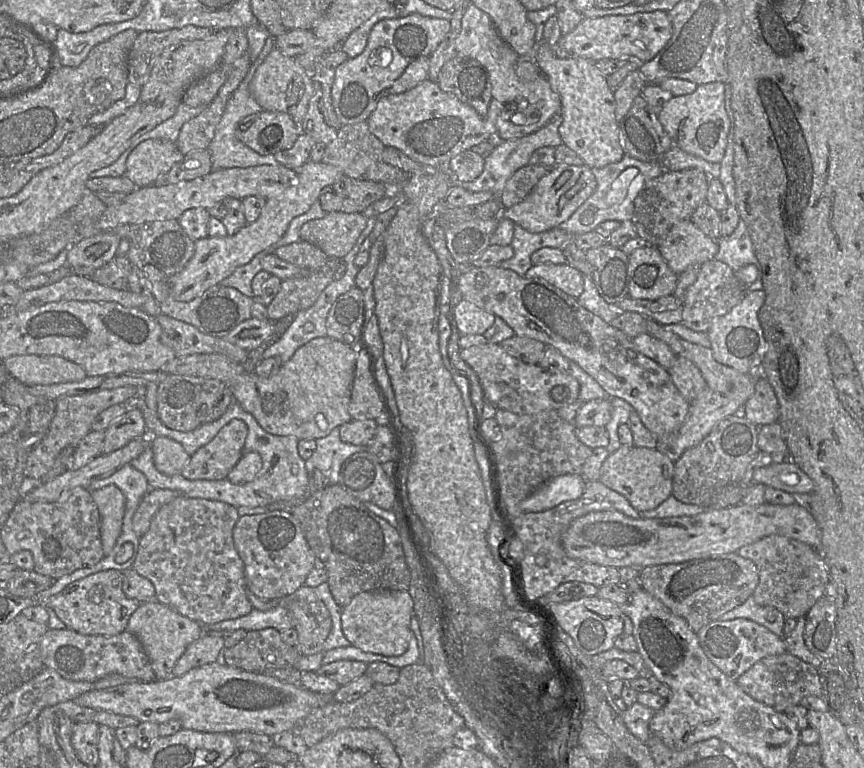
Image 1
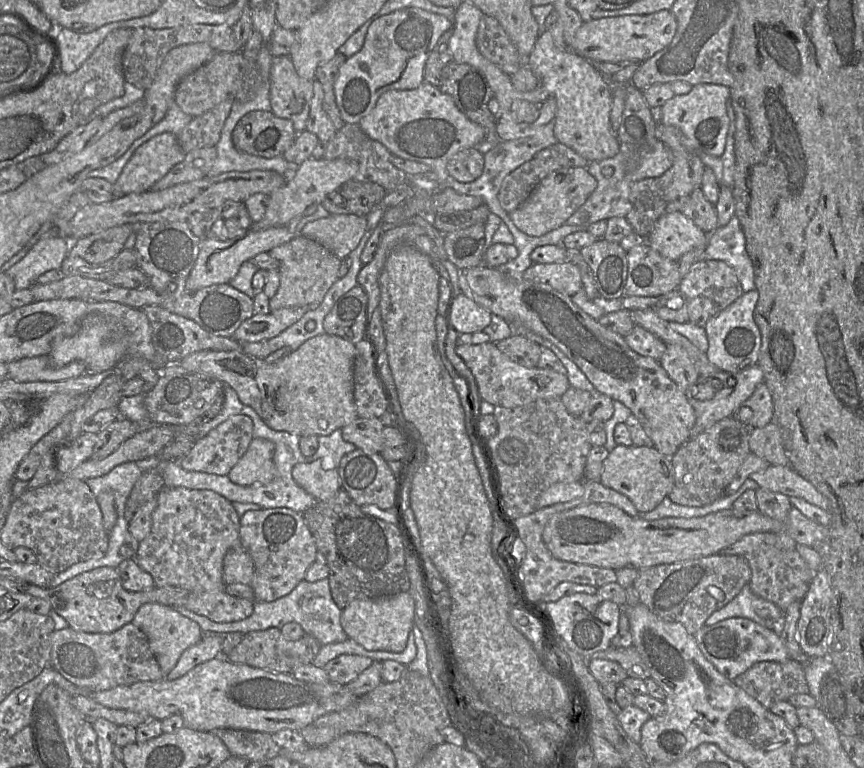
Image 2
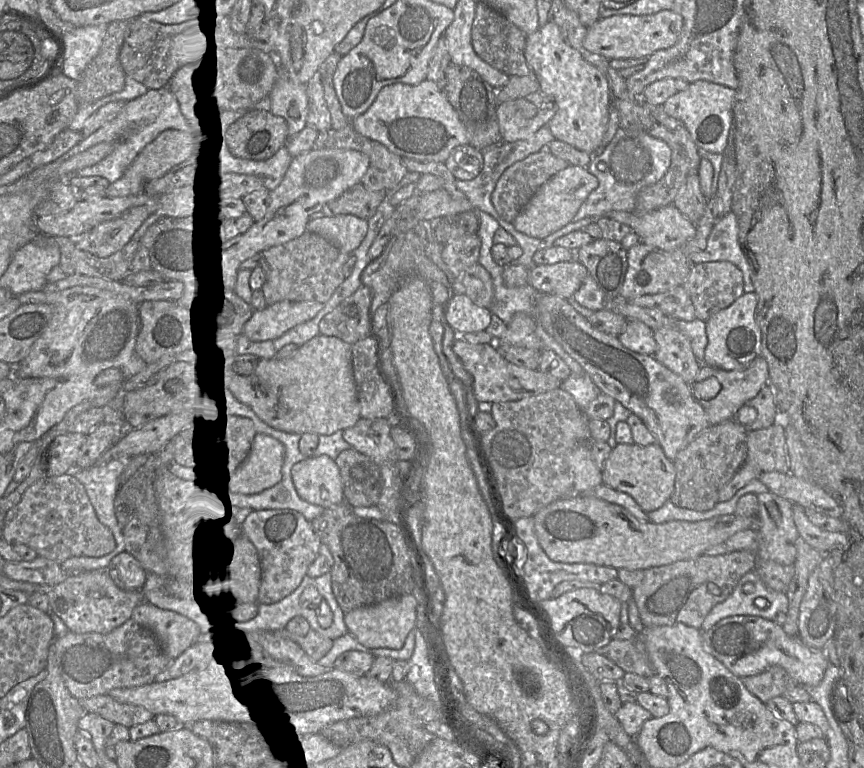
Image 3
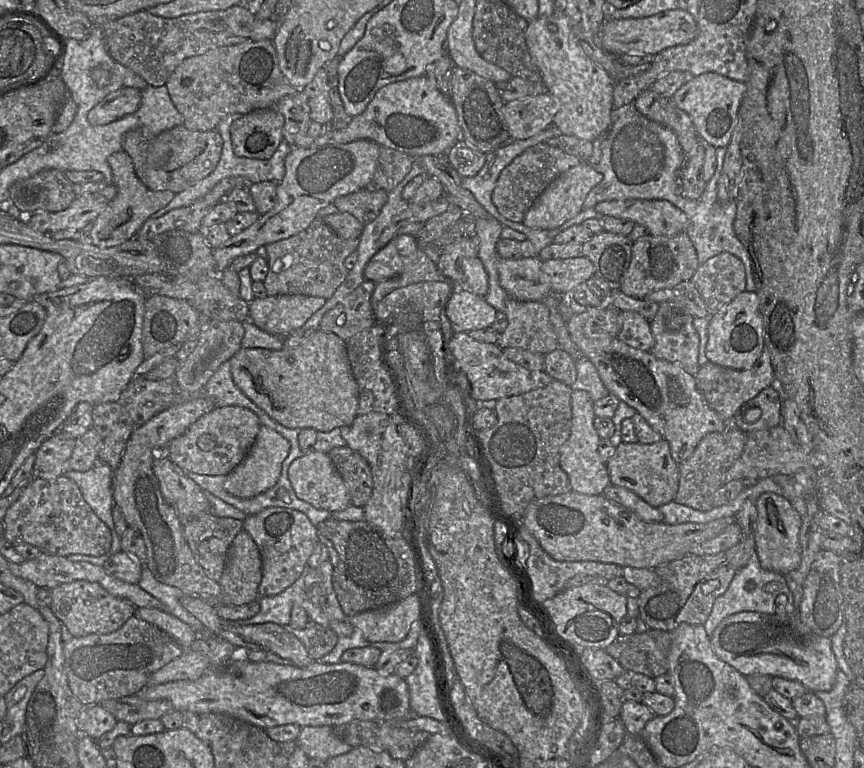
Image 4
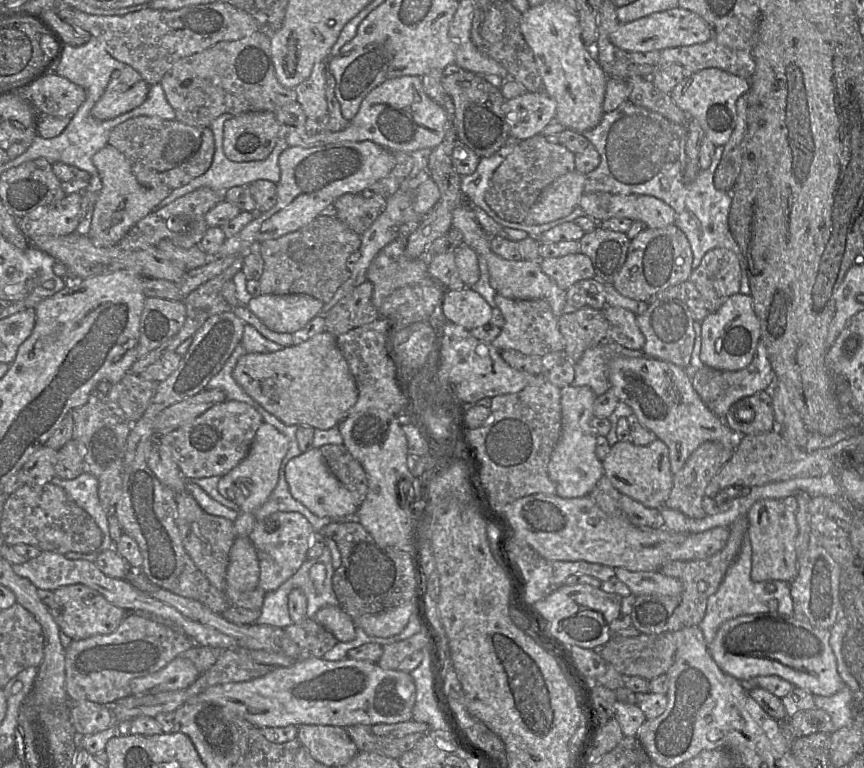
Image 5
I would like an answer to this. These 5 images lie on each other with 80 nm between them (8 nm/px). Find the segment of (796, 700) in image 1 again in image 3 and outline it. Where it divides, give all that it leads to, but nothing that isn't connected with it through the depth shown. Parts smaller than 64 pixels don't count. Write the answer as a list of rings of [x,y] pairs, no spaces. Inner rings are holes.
[[[772,666],[762,673],[741,680],[748,691],[765,704],[774,697],[782,696],[787,689],[799,685],[780,666]]]

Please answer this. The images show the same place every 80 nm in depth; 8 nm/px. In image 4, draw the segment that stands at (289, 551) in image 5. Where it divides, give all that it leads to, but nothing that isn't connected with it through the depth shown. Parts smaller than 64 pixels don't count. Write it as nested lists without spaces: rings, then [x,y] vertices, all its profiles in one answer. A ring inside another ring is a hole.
[[[268,508],[247,515],[243,530],[251,536],[261,555],[262,579],[258,597],[275,596],[291,586],[300,577],[318,543],[316,526],[302,512],[288,508]]]

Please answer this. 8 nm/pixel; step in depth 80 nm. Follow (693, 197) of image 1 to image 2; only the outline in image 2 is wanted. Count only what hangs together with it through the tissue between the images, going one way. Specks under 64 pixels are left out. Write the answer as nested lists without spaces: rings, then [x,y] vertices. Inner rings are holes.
[[[658,122],[655,136],[657,140],[670,149],[673,155],[673,162],[671,167],[661,176],[643,179],[635,182],[631,187],[629,200],[632,204],[632,209],[627,214],[626,219],[632,226],[633,232],[644,238],[649,236],[661,216],[674,211],[682,211],[682,207],[690,194],[695,189],[701,188],[705,169],[699,157],[699,151],[691,145],[678,128]]]

